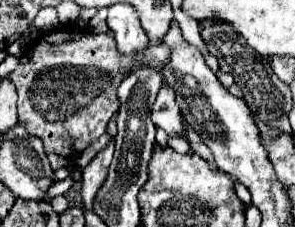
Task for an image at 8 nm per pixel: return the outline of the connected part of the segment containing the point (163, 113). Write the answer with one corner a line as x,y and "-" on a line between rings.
162,87
154,105
152,105
152,123
166,133
172,131
178,137
186,139
186,127
184,127
184,115
176,103
176,93
170,87

